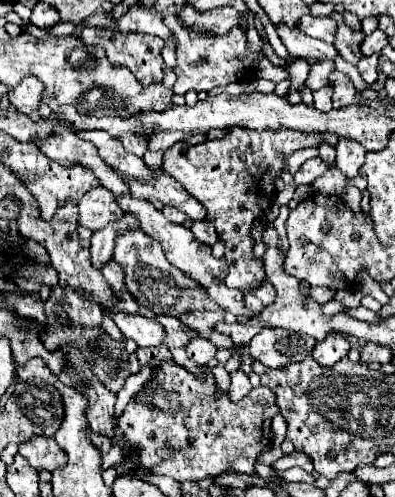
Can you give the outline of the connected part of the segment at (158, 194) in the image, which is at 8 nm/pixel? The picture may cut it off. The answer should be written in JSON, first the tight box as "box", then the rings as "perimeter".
{"box":[125,170,207,222],"perimeter":[[[159,170],[159,180],[155,180],[155,184],[135,184],[135,180],[125,180],[129,184],[131,196],[135,198],[143,198],[143,200],[161,200],[163,204],[175,206],[177,210],[181,210],[183,214],[187,214],[193,222],[205,220],[207,218],[207,210],[201,202],[197,202],[195,198],[191,198],[185,188],[167,172]]]}

